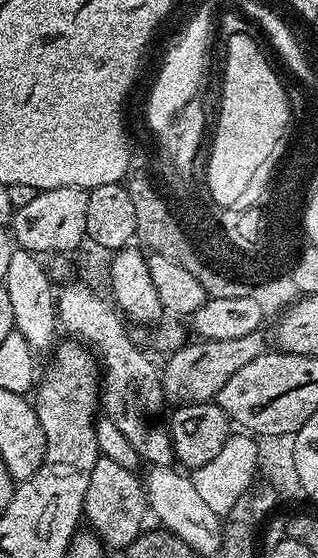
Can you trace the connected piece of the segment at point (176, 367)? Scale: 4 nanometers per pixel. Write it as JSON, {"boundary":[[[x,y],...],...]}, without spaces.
{"boundary":[[[263,331],[242,334],[242,338],[222,338],[221,340],[197,339],[173,351],[168,361],[162,364],[164,395],[173,405],[206,404],[215,401],[216,395],[226,386],[231,375],[238,374],[246,362],[261,356],[266,351]]]}

